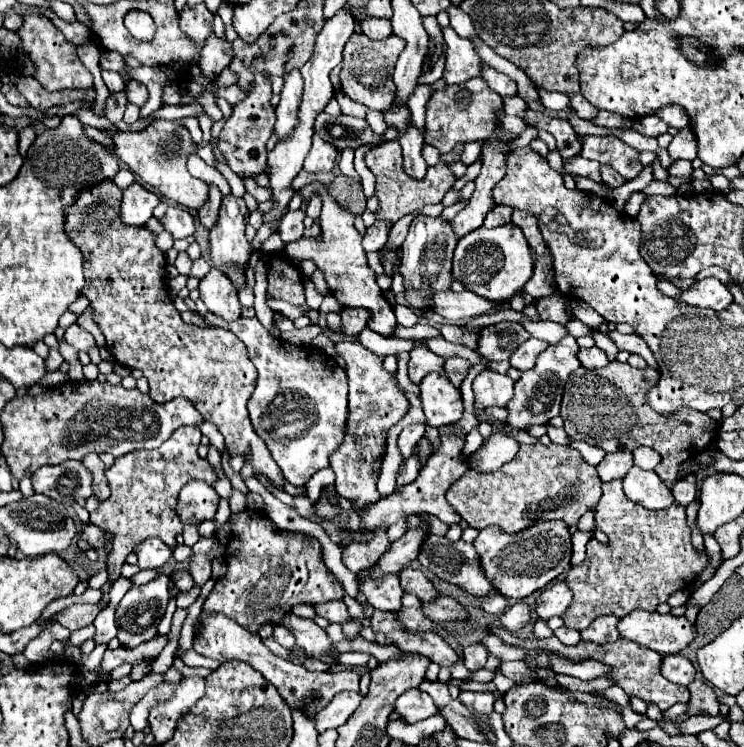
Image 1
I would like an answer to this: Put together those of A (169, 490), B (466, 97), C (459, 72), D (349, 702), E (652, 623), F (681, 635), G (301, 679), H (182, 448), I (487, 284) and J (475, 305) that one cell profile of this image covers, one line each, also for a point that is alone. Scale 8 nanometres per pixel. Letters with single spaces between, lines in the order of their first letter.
A H
B
C
D
E F
G
I
J

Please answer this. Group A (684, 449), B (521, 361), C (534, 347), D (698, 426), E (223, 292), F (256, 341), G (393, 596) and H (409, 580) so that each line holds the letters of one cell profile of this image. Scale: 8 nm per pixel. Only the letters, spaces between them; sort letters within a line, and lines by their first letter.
A D
B C
E
F
G
H

